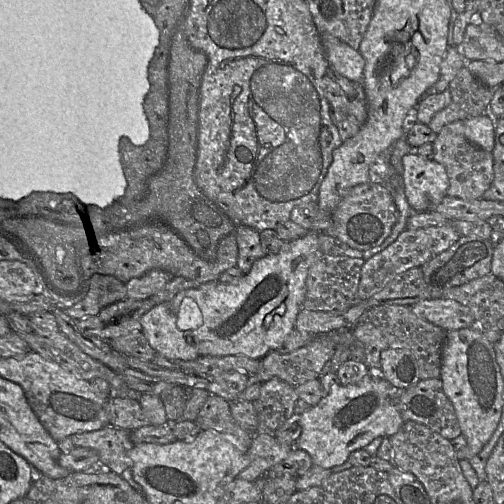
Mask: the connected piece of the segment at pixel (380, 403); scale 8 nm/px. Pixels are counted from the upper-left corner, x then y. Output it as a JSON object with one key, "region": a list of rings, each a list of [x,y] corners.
{"region":[[[369,375],[354,385],[339,385],[298,416],[301,434],[294,448],[306,451],[314,466],[331,469],[344,464],[352,452],[363,449],[376,437],[394,435],[405,421],[390,401],[390,386],[379,375]]]}

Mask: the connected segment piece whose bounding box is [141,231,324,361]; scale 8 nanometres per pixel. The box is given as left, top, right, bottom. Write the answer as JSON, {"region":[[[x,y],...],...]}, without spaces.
{"region":[[[309,231],[302,238],[285,242],[278,253],[256,260],[251,270],[236,284],[215,281],[181,291],[171,300],[155,305],[142,316],[141,332],[158,356],[170,360],[193,361],[203,356],[230,355],[263,359],[280,347],[288,334],[295,329],[297,316],[303,308],[309,269],[324,254],[320,251],[318,238],[319,232]]]}

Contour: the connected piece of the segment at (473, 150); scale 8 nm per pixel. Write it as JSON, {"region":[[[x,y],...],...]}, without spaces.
{"region":[[[458,120],[442,128],[433,142],[434,159],[445,167],[449,186],[446,195],[466,200],[482,198],[493,180],[493,155],[474,144],[465,135],[464,121]]]}

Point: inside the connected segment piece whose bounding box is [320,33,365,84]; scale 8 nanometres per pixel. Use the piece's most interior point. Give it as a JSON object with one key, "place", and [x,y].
{"place":[347,61]}

